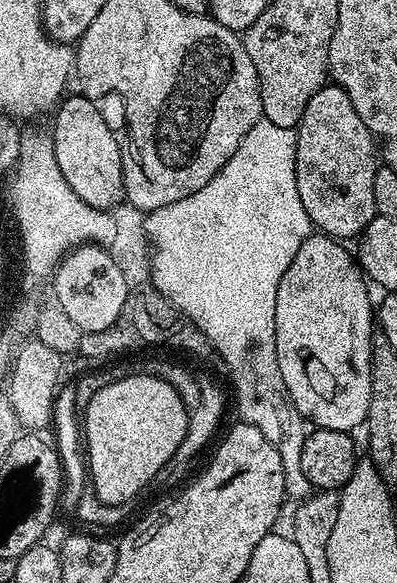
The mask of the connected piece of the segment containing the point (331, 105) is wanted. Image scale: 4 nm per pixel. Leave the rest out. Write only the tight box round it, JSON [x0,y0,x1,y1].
[296,84,376,239]

